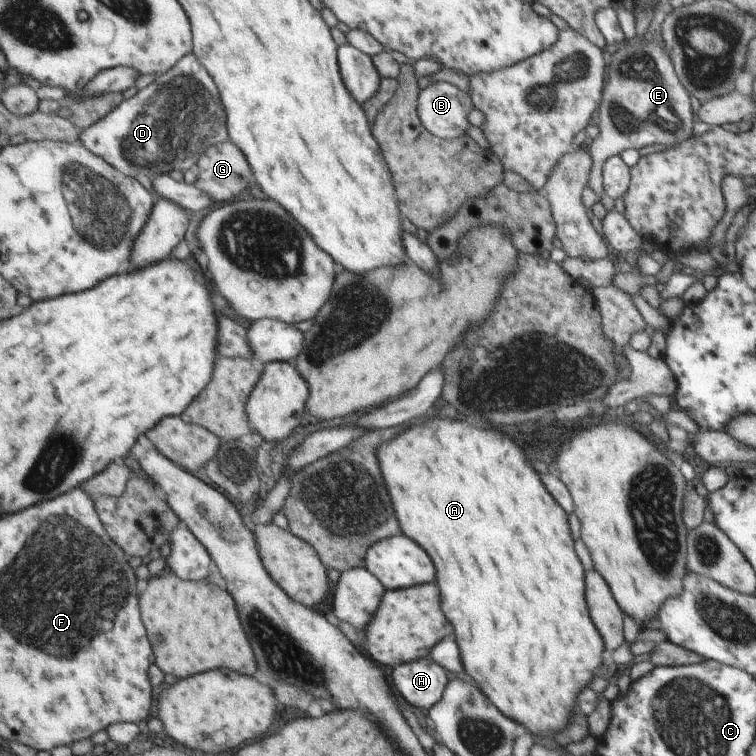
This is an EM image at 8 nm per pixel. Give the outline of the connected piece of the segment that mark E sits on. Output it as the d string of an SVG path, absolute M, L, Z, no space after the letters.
M638 36L615 52L608 64L608 80L599 104L599 134L588 149L593 165L587 186L604 197L603 162L627 148L646 148L652 144L682 142L692 136L692 101L689 92L678 80L671 59L660 45L640 40Z

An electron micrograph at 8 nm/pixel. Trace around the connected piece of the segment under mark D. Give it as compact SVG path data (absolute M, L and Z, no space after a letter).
M188 54L175 64L169 71L158 75L145 89L139 90L130 99L124 99L114 110L103 119L82 130L79 142L91 153L102 157L109 165L128 176L139 172L147 173L150 177L157 174L167 174L171 170L183 173L194 169L196 160L208 147L216 146L228 139L226 132L226 114L224 106L218 98L218 90L204 70L204 66Z

